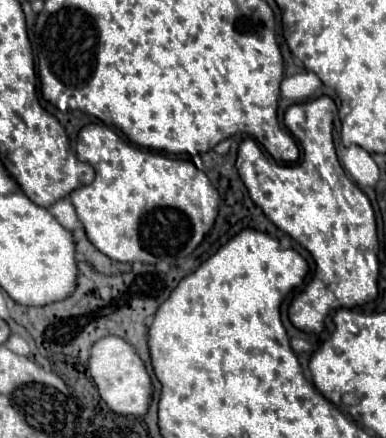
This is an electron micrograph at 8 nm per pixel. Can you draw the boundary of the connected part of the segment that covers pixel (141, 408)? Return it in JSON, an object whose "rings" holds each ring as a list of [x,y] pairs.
{"rings":[[[109,335],[99,339],[91,347],[89,357],[89,373],[97,385],[97,391],[101,399],[107,403],[107,407],[117,415],[133,415],[143,417],[149,411],[149,403],[153,397],[153,383],[145,369],[145,363],[137,355],[137,351],[121,337]]]}

